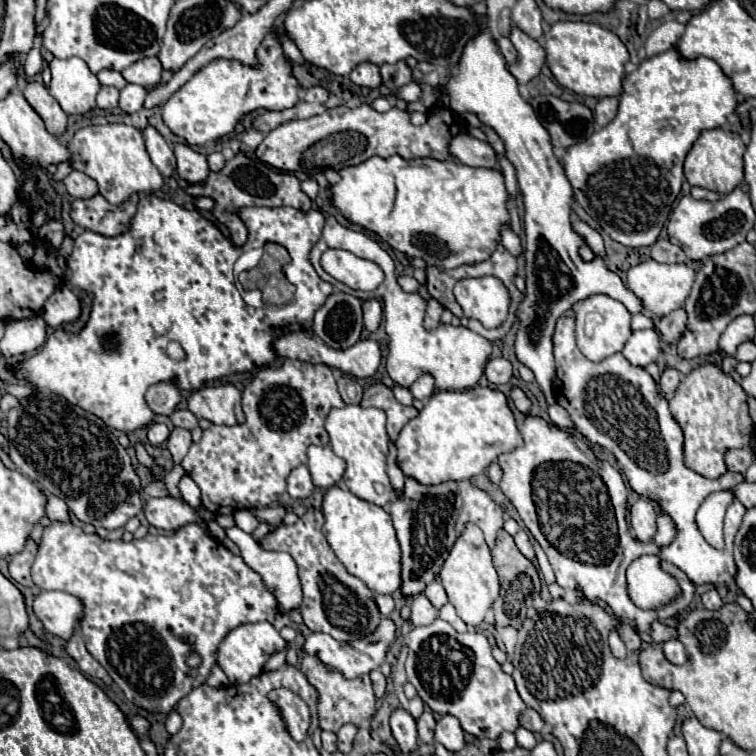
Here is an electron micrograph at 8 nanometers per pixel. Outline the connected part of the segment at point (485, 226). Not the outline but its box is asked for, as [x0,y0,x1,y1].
[332,155,510,271]

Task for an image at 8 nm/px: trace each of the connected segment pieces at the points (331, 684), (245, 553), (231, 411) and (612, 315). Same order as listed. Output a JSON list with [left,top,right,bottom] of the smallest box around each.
[[300,655,376,733],[226,527,302,611],[188,385,246,425],[576,295,630,363]]

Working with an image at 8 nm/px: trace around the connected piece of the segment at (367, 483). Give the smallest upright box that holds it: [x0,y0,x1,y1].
[326,405,396,505]

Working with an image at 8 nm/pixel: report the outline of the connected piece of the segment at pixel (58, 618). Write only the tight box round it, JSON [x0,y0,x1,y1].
[32,591,82,639]

